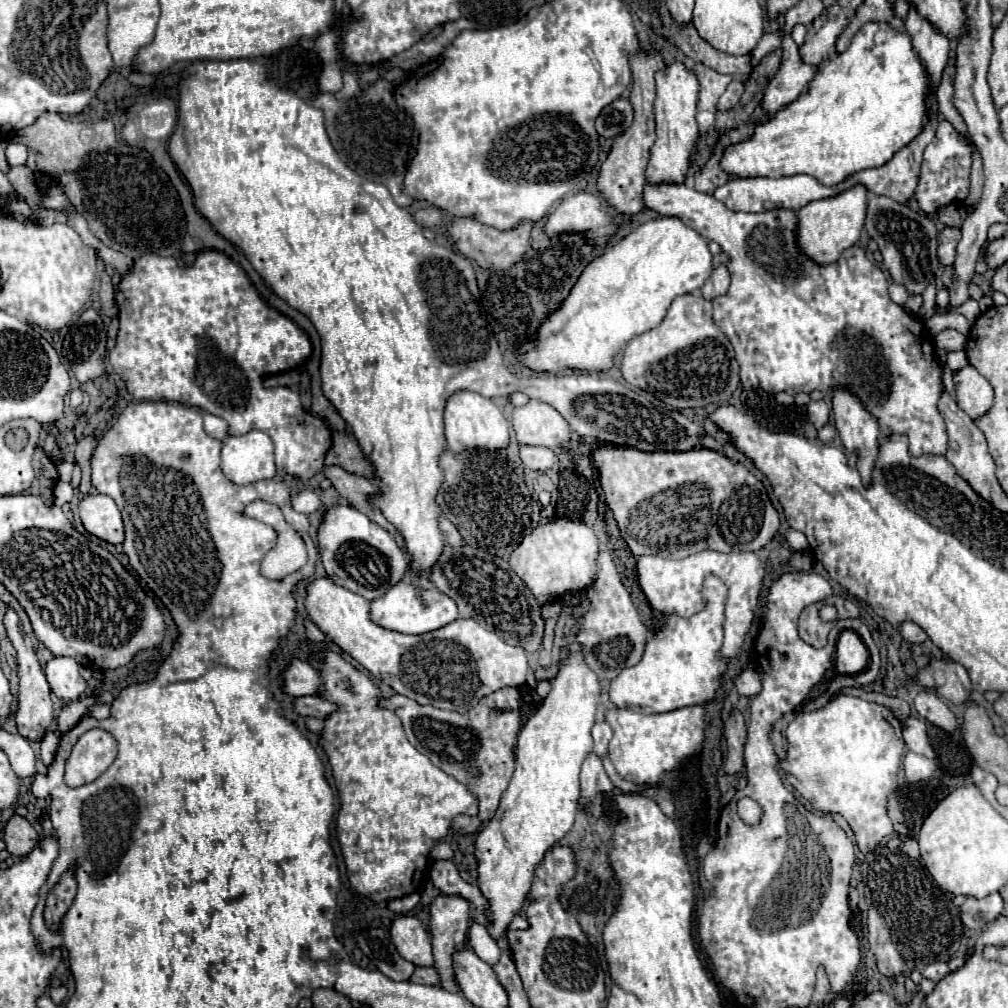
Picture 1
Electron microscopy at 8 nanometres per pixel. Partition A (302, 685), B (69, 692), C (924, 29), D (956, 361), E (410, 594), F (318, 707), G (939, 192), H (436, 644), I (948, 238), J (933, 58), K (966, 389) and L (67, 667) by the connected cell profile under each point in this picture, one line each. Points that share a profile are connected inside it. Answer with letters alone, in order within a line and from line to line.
A
B L
C J
D
E
F
G
H
I
K

